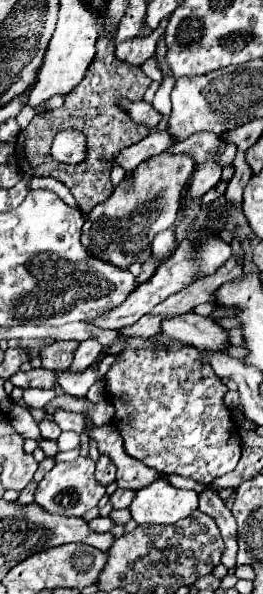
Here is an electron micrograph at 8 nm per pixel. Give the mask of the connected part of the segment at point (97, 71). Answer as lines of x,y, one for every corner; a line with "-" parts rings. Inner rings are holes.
102,35
96,43
96,55
82,85
78,85
78,89
74,89
74,93
64,99
64,105
60,109
52,109
44,117
34,117
30,125
24,131
20,131
18,141
16,141
16,161
22,173
34,175
34,177
58,179
72,191
80,209
90,213
98,203
106,201
114,191
114,185
110,181
114,157
122,149
142,141
150,133
146,125
138,125
130,121
126,113
118,109
116,99
118,97
142,99
150,83
152,79
144,75
140,67
134,67
114,57
114,35
106,35
106,37
-
64,129
78,129
88,139
88,155
86,155
86,161
82,161
80,165
58,163
50,155
50,145
56,133

